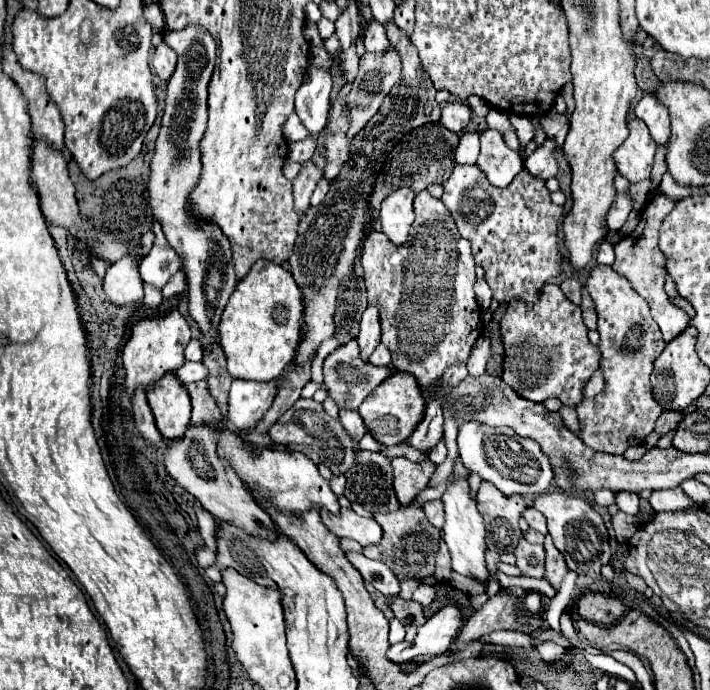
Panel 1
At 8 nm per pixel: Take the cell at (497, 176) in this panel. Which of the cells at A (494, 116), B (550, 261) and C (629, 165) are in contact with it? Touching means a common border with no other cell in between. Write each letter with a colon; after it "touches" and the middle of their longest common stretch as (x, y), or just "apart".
A: touches (504, 140)
B: touches (492, 183)
C: apart

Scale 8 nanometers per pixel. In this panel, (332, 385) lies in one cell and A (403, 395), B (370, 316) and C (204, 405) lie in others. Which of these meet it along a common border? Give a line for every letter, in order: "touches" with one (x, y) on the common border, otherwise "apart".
A: touches (372, 390)
B: touches (359, 352)
C: apart

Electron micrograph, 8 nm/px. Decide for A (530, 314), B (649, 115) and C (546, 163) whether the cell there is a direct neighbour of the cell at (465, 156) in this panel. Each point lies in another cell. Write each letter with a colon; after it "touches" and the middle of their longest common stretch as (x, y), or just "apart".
A: apart
B: apart
C: apart

